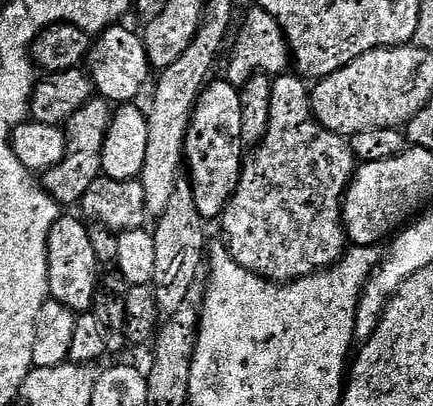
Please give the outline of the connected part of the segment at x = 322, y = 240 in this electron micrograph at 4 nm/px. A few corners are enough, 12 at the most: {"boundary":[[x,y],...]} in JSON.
{"boundary":[[271,80],[267,131],[221,216],[273,283],[332,267],[357,160]]}

